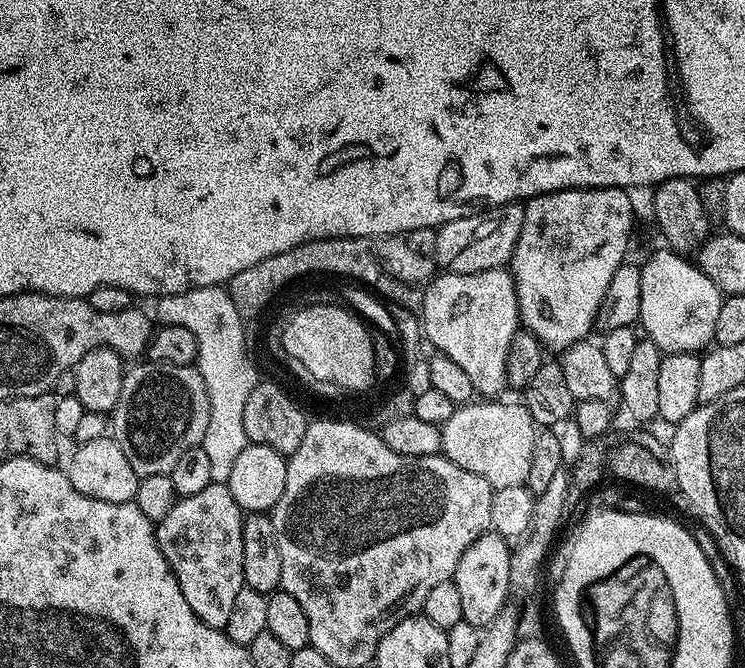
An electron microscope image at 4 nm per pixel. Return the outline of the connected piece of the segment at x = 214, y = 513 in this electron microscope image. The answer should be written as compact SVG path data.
M213 483L198 494L179 497L170 514L155 525L156 544L182 590L182 598L186 598L190 610L211 628L226 628L234 598L244 588L242 526L245 515L244 509L234 502L227 483Z

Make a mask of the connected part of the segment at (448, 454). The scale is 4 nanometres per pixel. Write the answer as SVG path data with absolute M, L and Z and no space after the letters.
M461 404L440 429L442 454L450 462L486 478L495 490L518 487L525 483L530 471L531 451L538 425L532 420L529 409L520 404Z

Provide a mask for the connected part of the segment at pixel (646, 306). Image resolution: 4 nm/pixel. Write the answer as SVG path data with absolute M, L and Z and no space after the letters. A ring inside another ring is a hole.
M671 250L656 252L648 261L643 261L642 274L642 310L640 311L639 327L644 327L643 335L653 340L664 354L673 352L699 353L707 349L714 341L714 326L718 319L718 306L722 293L702 270L696 267L691 259Z

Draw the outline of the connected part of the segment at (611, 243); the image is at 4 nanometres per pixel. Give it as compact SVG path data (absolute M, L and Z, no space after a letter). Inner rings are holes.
M571 188L565 192L547 192L541 196L534 196L524 204L522 218L522 234L518 234L516 249L510 261L510 271L516 283L518 304L520 306L520 322L527 331L538 337L545 349L563 350L578 341L585 339L594 328L596 312L600 309L602 298L606 294L606 286L610 286L610 278L614 278L614 270L625 263L628 252L628 239L632 236L632 200L627 191L622 188Z

